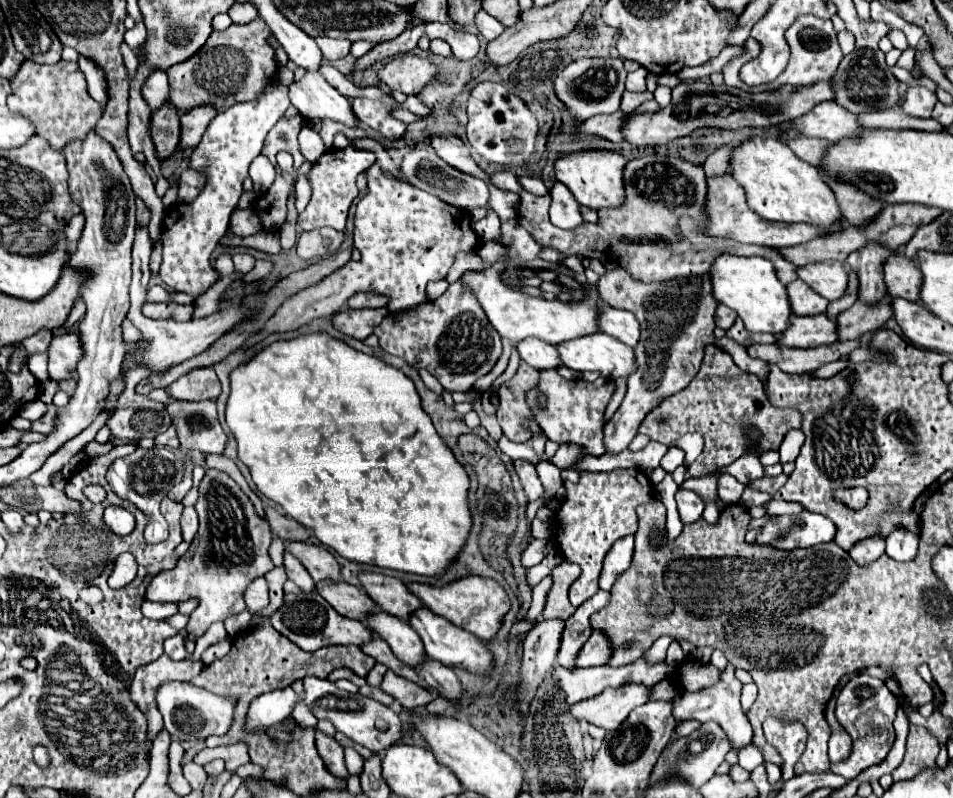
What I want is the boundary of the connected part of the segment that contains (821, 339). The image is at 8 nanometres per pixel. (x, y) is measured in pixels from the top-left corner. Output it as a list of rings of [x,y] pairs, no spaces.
[[[826,314],[816,316],[794,316],[790,328],[778,338],[780,344],[792,348],[816,348],[822,344],[832,344],[838,340],[836,318]]]

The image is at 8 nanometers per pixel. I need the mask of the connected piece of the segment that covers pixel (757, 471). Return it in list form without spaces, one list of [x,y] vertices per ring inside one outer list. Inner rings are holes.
[[[746,454],[746,456],[742,456],[740,460],[736,460],[734,464],[730,464],[728,468],[722,468],[722,470],[716,470],[718,474],[730,474],[730,476],[734,476],[740,484],[750,484],[750,482],[754,482],[754,480],[758,480],[758,478],[762,478],[764,476],[764,466],[760,464],[760,460],[758,460],[758,456],[754,456],[754,454]]]

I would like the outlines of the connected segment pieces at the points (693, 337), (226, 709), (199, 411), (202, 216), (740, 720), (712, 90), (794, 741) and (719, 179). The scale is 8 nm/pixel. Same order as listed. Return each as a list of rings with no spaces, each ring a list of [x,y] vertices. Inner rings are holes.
[[[612,268],[600,278],[598,292],[608,306],[630,310],[642,326],[640,344],[634,348],[638,356],[638,372],[628,378],[626,398],[604,428],[608,454],[618,454],[626,450],[638,434],[644,416],[664,398],[684,390],[698,374],[704,348],[714,344],[714,314],[718,302],[712,296],[710,272],[702,276],[680,276],[666,282],[644,284],[624,268]]]
[[[166,682],[158,690],[158,708],[164,716],[164,728],[174,740],[206,740],[208,736],[224,736],[234,720],[234,696],[218,696],[206,688],[192,686],[188,682]]]
[[[170,400],[166,412],[172,416],[180,446],[184,450],[198,450],[206,454],[222,454],[228,444],[228,434],[222,430],[212,400],[180,402]]]
[[[272,82],[270,86],[266,86],[260,98],[234,104],[212,118],[202,136],[202,142],[190,156],[190,168],[206,174],[206,186],[192,204],[180,202],[166,208],[166,216],[162,222],[164,260],[160,278],[166,286],[174,288],[176,292],[192,294],[196,298],[218,280],[216,270],[212,270],[210,266],[210,254],[228,230],[230,214],[236,210],[240,194],[243,193],[243,182],[248,176],[250,162],[260,154],[268,130],[284,116],[288,106],[288,86]]]
[[[728,664],[722,672],[720,672],[720,680],[718,684],[710,686],[710,688],[704,688],[700,692],[682,692],[674,698],[674,716],[678,722],[684,722],[684,720],[696,720],[700,718],[700,722],[708,722],[708,720],[714,720],[722,726],[722,730],[726,732],[726,736],[730,736],[732,744],[734,744],[734,750],[740,750],[742,746],[746,746],[748,742],[752,742],[752,726],[746,718],[746,714],[742,712],[740,708],[740,688],[742,688],[742,682],[734,676],[734,666]]]
[[[830,80],[816,82],[812,86],[782,86],[772,92],[750,94],[730,86],[714,86],[706,82],[682,82],[672,90],[672,102],[668,108],[658,112],[634,112],[628,114],[622,126],[622,136],[634,146],[666,144],[682,136],[690,136],[698,128],[718,128],[718,130],[740,130],[740,128],[770,128],[786,120],[798,118],[810,112],[820,102],[834,100],[834,90]]]
[[[772,716],[764,722],[764,734],[766,734],[766,740],[772,746],[776,746],[776,750],[784,758],[782,776],[790,780],[794,774],[794,764],[806,747],[808,733],[805,727],[801,722],[783,723]]]
[[[726,170],[720,176],[706,178],[708,192],[706,192],[706,212],[710,216],[710,224],[704,228],[706,236],[722,236],[732,238],[736,242],[746,244],[758,244],[758,246],[770,246],[770,248],[782,248],[782,246],[798,246],[818,236],[818,228],[810,228],[806,224],[774,224],[764,218],[760,218],[756,212],[748,208],[746,192],[740,182],[736,182],[730,176],[730,170]]]

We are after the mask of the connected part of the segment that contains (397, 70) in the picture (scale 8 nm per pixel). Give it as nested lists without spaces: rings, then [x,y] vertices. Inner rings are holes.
[[[404,54],[388,60],[378,70],[378,78],[392,90],[400,90],[406,96],[420,94],[424,86],[438,78],[438,68],[428,58],[416,54]]]

